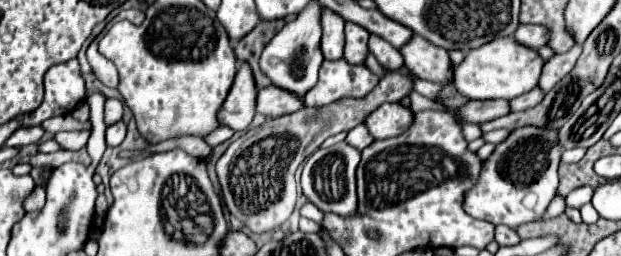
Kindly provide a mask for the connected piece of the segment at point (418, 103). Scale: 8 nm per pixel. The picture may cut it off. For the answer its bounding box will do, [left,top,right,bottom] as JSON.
[410,92,444,114]

